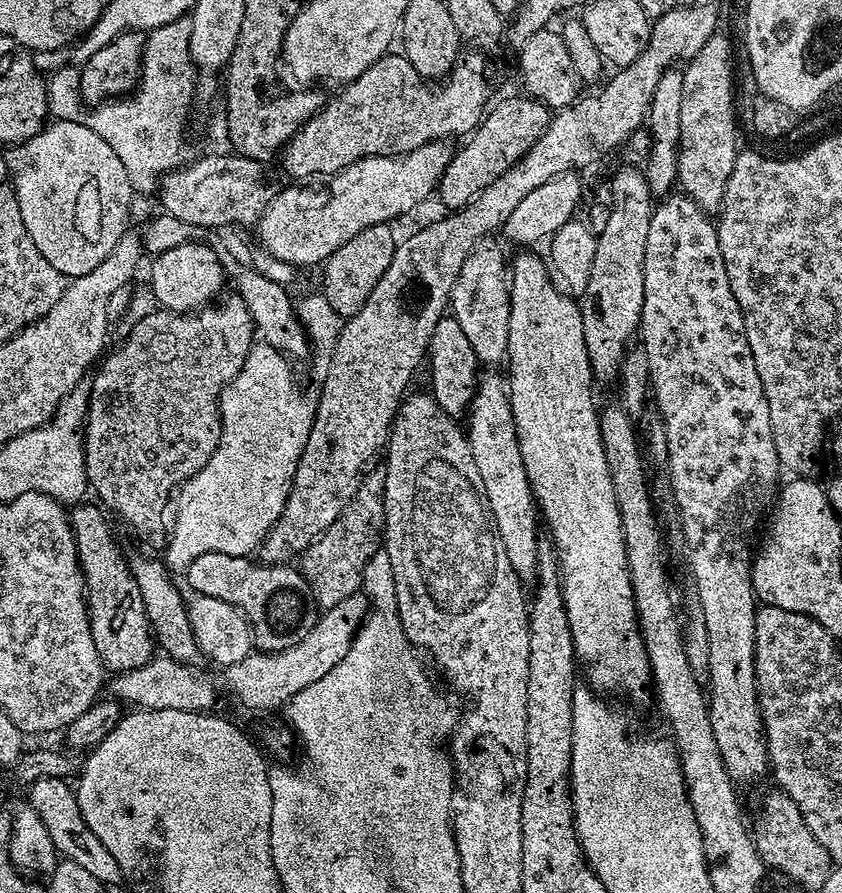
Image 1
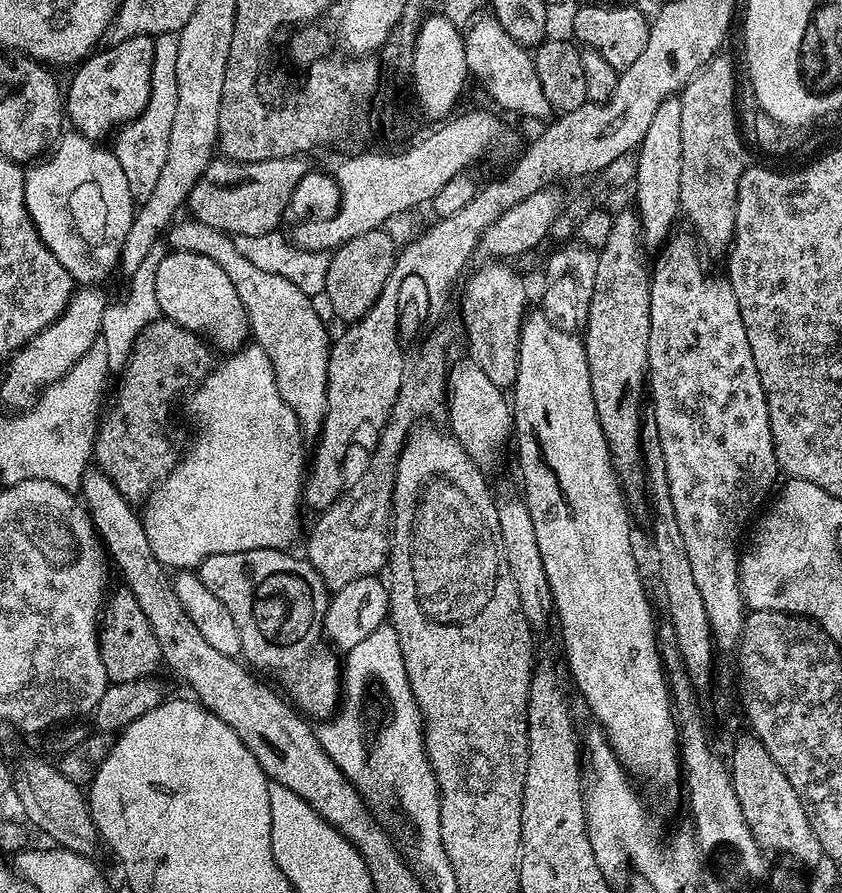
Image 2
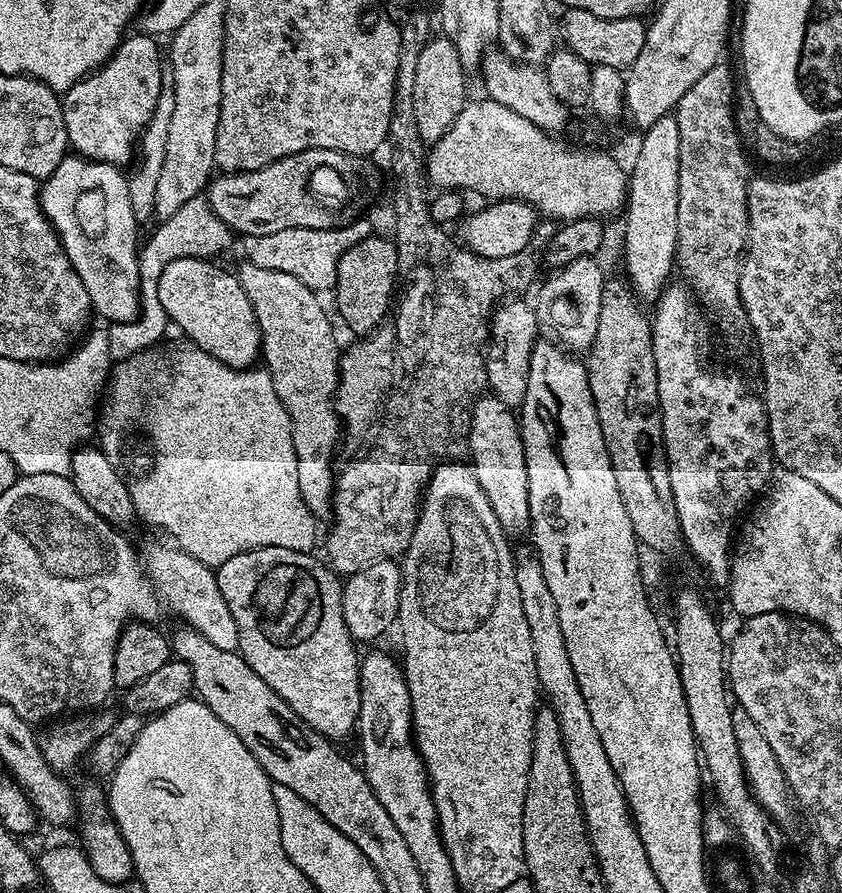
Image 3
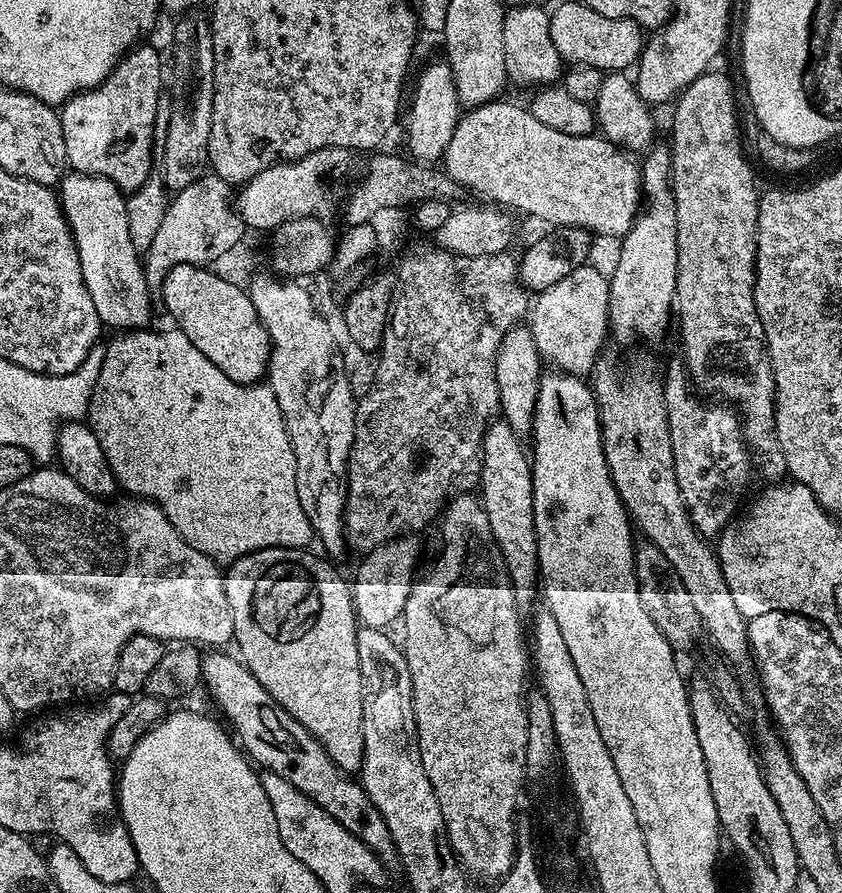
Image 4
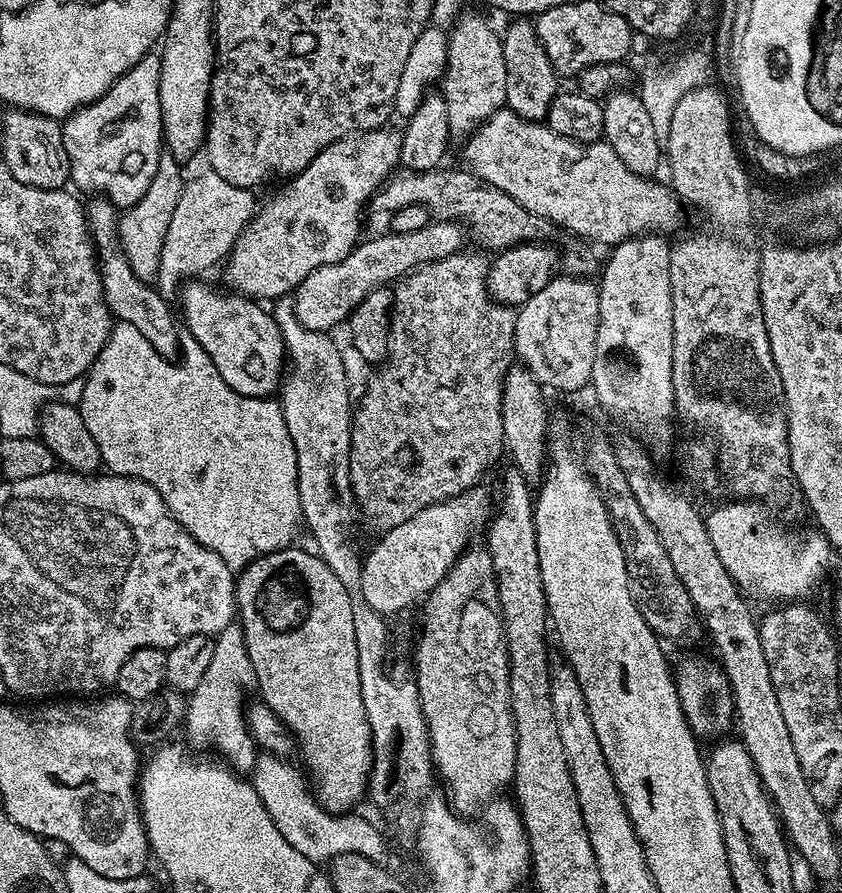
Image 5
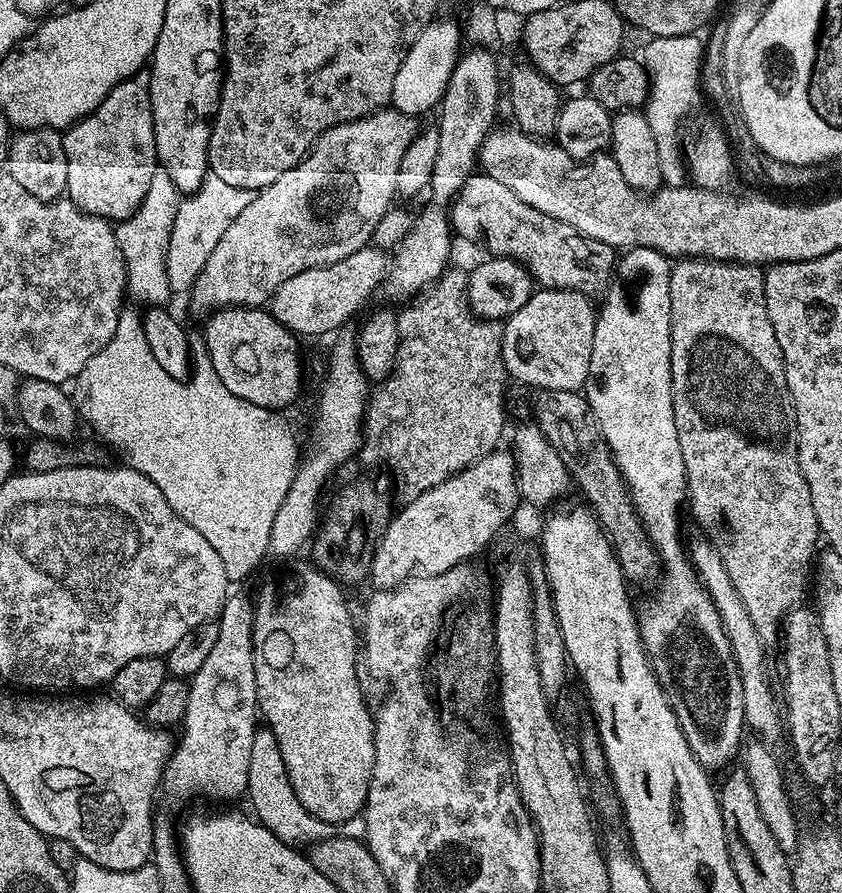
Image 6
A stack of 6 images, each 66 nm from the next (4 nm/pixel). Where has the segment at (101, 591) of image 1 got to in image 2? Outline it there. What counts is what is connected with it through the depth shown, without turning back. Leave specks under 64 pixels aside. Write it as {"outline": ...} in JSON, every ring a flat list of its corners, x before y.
{"outline":[[123,586,117,588,116,593,113,591,107,597,102,609,102,623,98,628,102,664,106,666,108,679,111,683,121,684,155,677,156,671,161,671,162,668,162,649,158,646,158,638,154,638,154,630,150,630,150,621,146,618,146,614,142,614,142,606,138,606,138,598,134,598,134,594,128,588]]}

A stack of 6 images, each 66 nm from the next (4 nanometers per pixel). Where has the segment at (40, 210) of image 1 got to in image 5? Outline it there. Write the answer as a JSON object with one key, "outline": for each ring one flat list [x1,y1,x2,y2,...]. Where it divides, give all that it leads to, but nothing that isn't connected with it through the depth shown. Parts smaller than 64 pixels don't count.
{"outline":[[96,198,91,202,93,204,89,203,86,208,88,231,92,234,100,259,100,281,104,287,106,306,117,321,125,320,138,326,138,334,145,336,146,342,150,342,150,346,154,346,154,350,158,350,160,356,175,357,175,352,180,348,180,336,176,333,176,320,164,301,167,299,149,281,138,278,138,274,130,270,130,262,126,262,116,235,117,208,103,198]]}

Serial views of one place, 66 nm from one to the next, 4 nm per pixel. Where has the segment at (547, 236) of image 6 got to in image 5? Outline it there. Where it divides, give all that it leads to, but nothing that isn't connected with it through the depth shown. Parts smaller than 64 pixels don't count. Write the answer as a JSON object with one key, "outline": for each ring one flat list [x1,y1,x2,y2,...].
{"outline":[[397,170,384,181,375,196,371,207,391,214,402,210,402,206,426,206,436,220,453,220,463,225,476,238,482,247,501,252,521,243,531,243,543,239,544,235,553,232,554,226,548,220,526,210,520,203,514,202,505,191,490,186,485,180,467,170,461,172,410,172]]}

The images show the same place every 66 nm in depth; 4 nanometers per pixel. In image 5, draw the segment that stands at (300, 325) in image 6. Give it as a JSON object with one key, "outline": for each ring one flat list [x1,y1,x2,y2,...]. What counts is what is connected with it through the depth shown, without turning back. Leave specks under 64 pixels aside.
{"outline":[[432,220,421,231,391,231,386,234,363,239,342,262,319,267,299,284,294,293,294,307,302,326,319,332,333,331,334,326,347,321,371,290,401,279,421,264,457,255,463,249,464,236,466,238,463,225,453,220]]}

